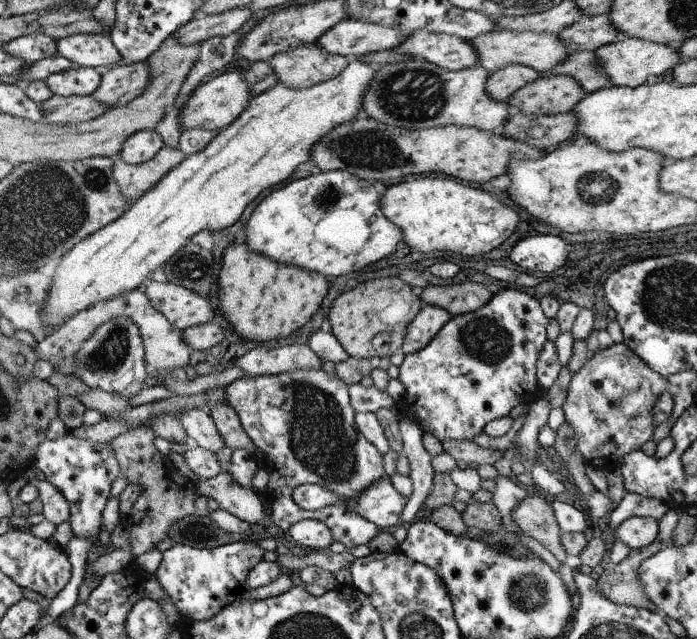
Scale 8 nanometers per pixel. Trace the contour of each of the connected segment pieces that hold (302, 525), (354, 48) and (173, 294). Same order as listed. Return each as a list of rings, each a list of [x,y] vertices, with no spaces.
[[[304,519],[289,528],[292,544],[305,546],[308,550],[324,551],[335,541],[328,526],[316,519]]]
[[[346,18],[322,34],[317,45],[328,54],[351,59],[370,52],[395,49],[407,36],[408,33],[390,27]]]
[[[167,280],[165,283],[152,281],[143,289],[152,306],[178,330],[185,331],[193,326],[212,322],[214,318],[209,299],[186,287]]]

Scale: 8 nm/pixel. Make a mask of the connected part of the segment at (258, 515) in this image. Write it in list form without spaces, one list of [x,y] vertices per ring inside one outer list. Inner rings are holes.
[[[229,472],[209,479],[199,478],[194,482],[194,489],[208,500],[216,501],[220,509],[246,522],[259,524],[264,521],[265,508],[260,494],[240,487]]]

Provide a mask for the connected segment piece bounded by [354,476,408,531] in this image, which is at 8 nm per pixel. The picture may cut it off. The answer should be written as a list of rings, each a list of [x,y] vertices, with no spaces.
[[[386,476],[363,491],[355,500],[355,511],[380,530],[393,531],[401,524],[401,514],[408,498],[401,496]]]

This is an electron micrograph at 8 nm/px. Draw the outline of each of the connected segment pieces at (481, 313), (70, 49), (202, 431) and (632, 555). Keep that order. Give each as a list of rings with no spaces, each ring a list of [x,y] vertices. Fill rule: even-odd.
[[[518,288],[503,289],[501,291],[494,290],[492,298],[478,310],[474,312],[454,315],[444,326],[440,332],[426,345],[426,348],[418,352],[406,355],[404,362],[399,367],[400,376],[398,380],[404,384],[406,389],[406,396],[397,403],[398,410],[401,413],[416,422],[420,428],[424,427],[426,432],[434,434],[440,440],[470,440],[483,432],[485,424],[490,421],[508,417],[510,410],[522,402],[526,403],[531,401],[539,390],[539,382],[537,381],[537,360],[540,353],[543,351],[544,345],[547,340],[547,326],[549,318],[542,312],[541,302],[535,297],[527,294],[526,290]]]
[[[78,33],[55,41],[57,54],[76,63],[78,67],[104,71],[121,59],[111,38],[102,33]]]
[[[191,410],[184,414],[176,412],[173,415],[180,419],[187,436],[194,438],[200,447],[214,454],[225,447],[225,439],[208,410]]]
[[[655,539],[648,546],[631,549],[629,555],[612,568],[603,567],[596,572],[597,590],[606,598],[619,605],[632,605],[638,608],[655,610],[647,600],[637,570],[641,562],[662,550],[663,544]]]

